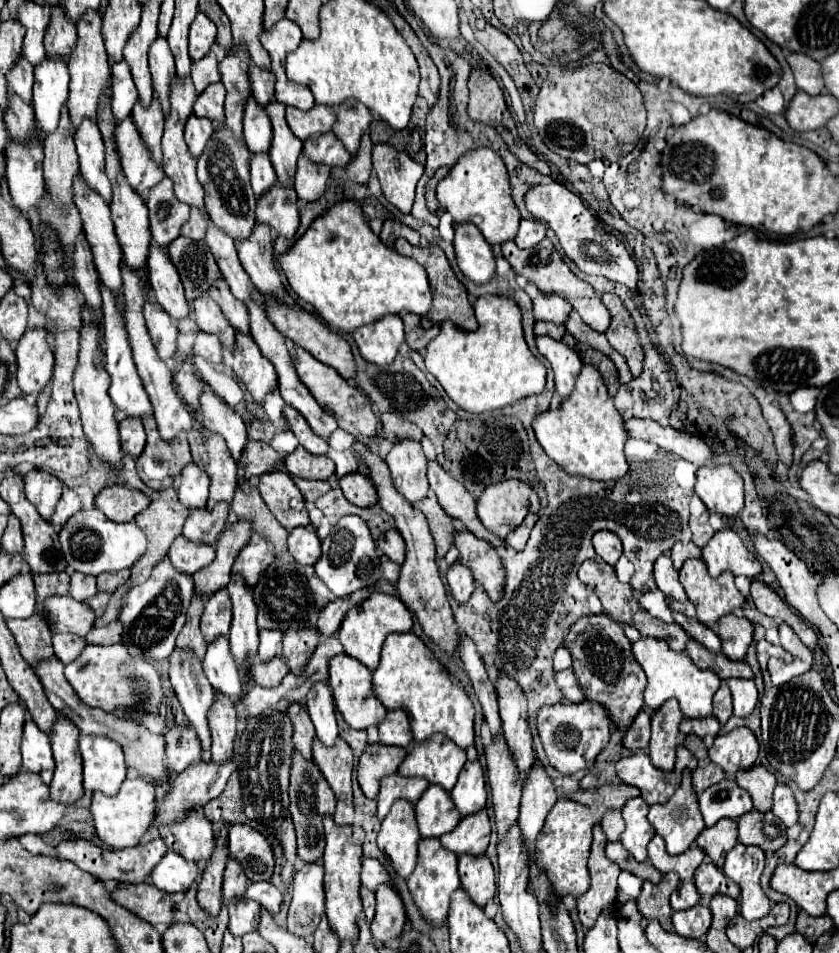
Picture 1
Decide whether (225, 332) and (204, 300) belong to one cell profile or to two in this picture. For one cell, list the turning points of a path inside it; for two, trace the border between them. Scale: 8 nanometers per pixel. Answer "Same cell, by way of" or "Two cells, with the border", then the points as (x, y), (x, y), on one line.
Same cell, by way of (211, 318)

